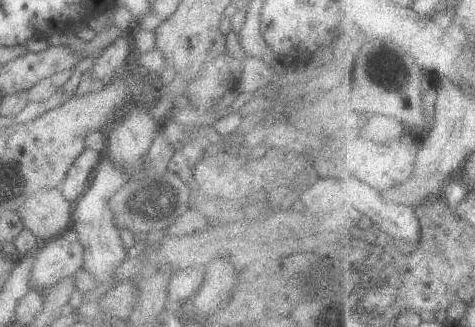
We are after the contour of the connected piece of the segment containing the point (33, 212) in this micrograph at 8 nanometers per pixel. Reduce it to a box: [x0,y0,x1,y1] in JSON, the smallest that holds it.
[18,187,71,240]

